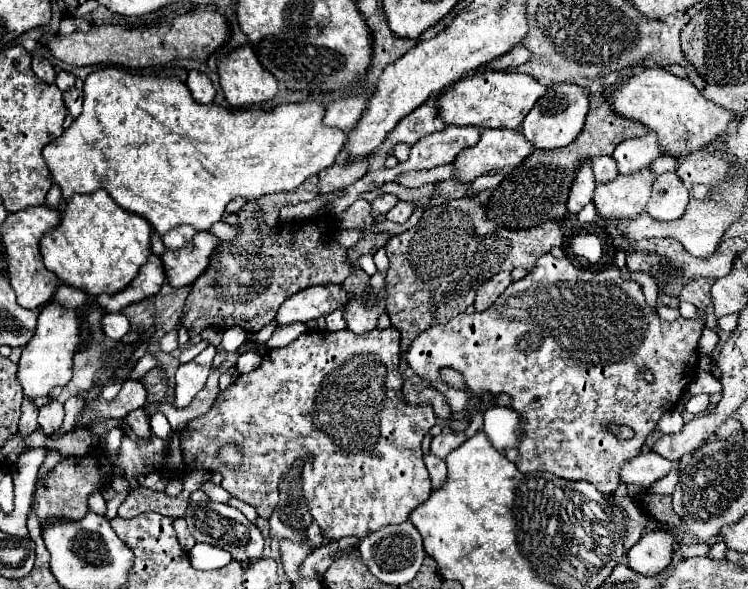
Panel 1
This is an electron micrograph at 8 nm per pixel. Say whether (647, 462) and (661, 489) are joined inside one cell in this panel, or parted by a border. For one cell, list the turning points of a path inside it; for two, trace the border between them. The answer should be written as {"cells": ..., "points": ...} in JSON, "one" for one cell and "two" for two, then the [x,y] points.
{"cells":"two","points":[[649,490],[654,483],[657,483],[662,477],[669,475],[671,470],[680,467]]}

